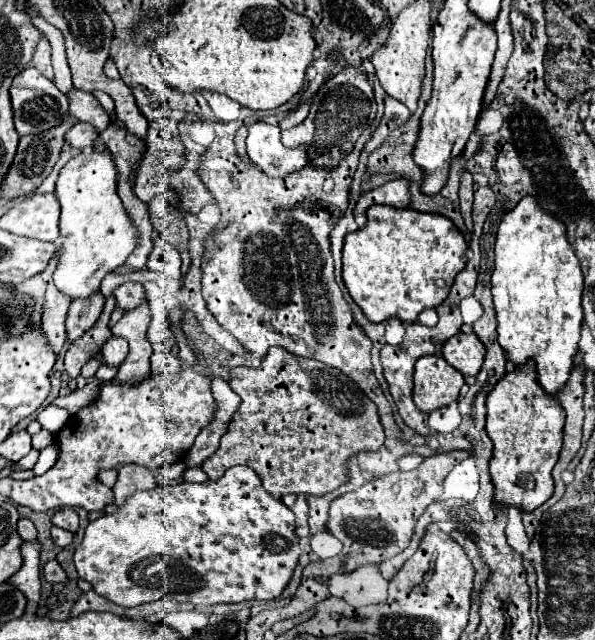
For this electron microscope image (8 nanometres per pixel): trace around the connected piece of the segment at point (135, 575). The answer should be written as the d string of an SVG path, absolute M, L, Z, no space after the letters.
M231 466L227 474L223 474L219 480L205 480L199 484L193 484L193 482L159 484L153 490L139 490L131 494L125 500L125 504L117 508L117 512L103 514L97 520L89 522L81 544L75 548L75 568L79 578L87 580L97 594L109 598L111 602L119 606L139 606L159 598L171 598L171 600L189 602L195 606L209 606L219 602L243 602L243 600L259 600L259 602L275 600L281 596L281 592L289 584L293 570L297 566L297 560L299 560L299 538L295 536L295 514L281 502L281 498L277 500L263 488L257 472L249 466Z

